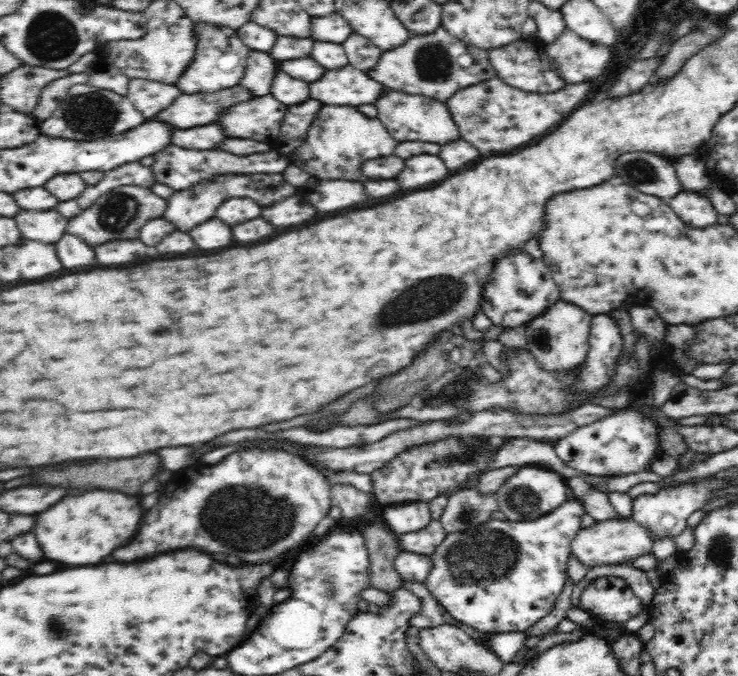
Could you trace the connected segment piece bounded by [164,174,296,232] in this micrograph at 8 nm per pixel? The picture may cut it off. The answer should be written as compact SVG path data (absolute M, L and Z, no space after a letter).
M246 174L246 176L218 176L210 182L202 182L202 184L196 184L194 188L190 190L184 190L184 192L176 192L168 198L168 208L164 212L164 220L172 222L176 226L176 230L192 230L194 226L206 222L208 218L214 216L216 208L226 200L226 198L232 198L232 196L244 196L244 198L254 198L258 204L262 206L270 206L278 200L284 200L288 196L294 194L294 186L290 186L282 174Z

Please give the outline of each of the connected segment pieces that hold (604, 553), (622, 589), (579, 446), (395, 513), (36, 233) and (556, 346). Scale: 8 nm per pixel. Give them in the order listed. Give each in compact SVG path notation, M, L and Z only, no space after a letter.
M618 517L596 521L588 528L582 528L571 543L571 553L578 561L589 568L606 565L622 565L634 558L638 559L652 553L653 536L632 517Z
M600 576L584 588L580 607L606 622L625 623L648 606L634 595L627 582L616 576Z
M629 405L618 409L612 416L577 428L552 445L562 462L587 474L588 477L634 474L642 471L642 468L652 460L656 448L660 445L659 428L653 421L653 418Z
M426 502L406 503L404 506L390 504L390 508L384 508L382 520L388 524L392 533L400 536L412 532L419 532L428 526L432 520L430 506Z
M20 210L16 214L16 224L24 238L54 244L64 236L68 220L54 210L44 210L44 212Z
M556 302L548 312L526 324L527 349L540 368L552 372L567 371L585 362L591 332L589 312L570 302Z

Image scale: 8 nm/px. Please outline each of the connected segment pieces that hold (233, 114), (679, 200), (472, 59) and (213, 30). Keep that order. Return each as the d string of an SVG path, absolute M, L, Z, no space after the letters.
M274 96L256 98L227 106L216 120L226 136L254 138L258 142L270 142L278 138L284 118L284 104Z
M684 189L680 194L676 194L676 198L670 198L666 202L674 208L674 212L682 222L696 229L717 224L718 211L706 196L698 192L688 192Z
M442 26L436 28L434 32L422 34L422 36L412 34L412 38L408 38L408 42L404 42L404 46L384 52L380 62L376 64L374 70L368 72L368 76L372 76L376 82L380 82L386 88L402 90L408 94L428 96L428 98L436 98L436 100L448 100L458 90L497 77L486 50L468 46L466 42L448 34L448 31Z
M196 23L195 30L198 37L196 55L188 70L184 72L184 78L180 78L175 85L184 94L212 94L216 90L224 90L239 84L246 70L249 49L246 48L236 30L208 23Z

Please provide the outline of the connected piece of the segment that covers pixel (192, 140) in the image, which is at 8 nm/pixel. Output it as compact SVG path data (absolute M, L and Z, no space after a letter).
M216 124L200 126L200 128L190 128L190 130L176 130L171 136L171 144L182 146L182 148L192 148L192 150L216 149L226 138Z

